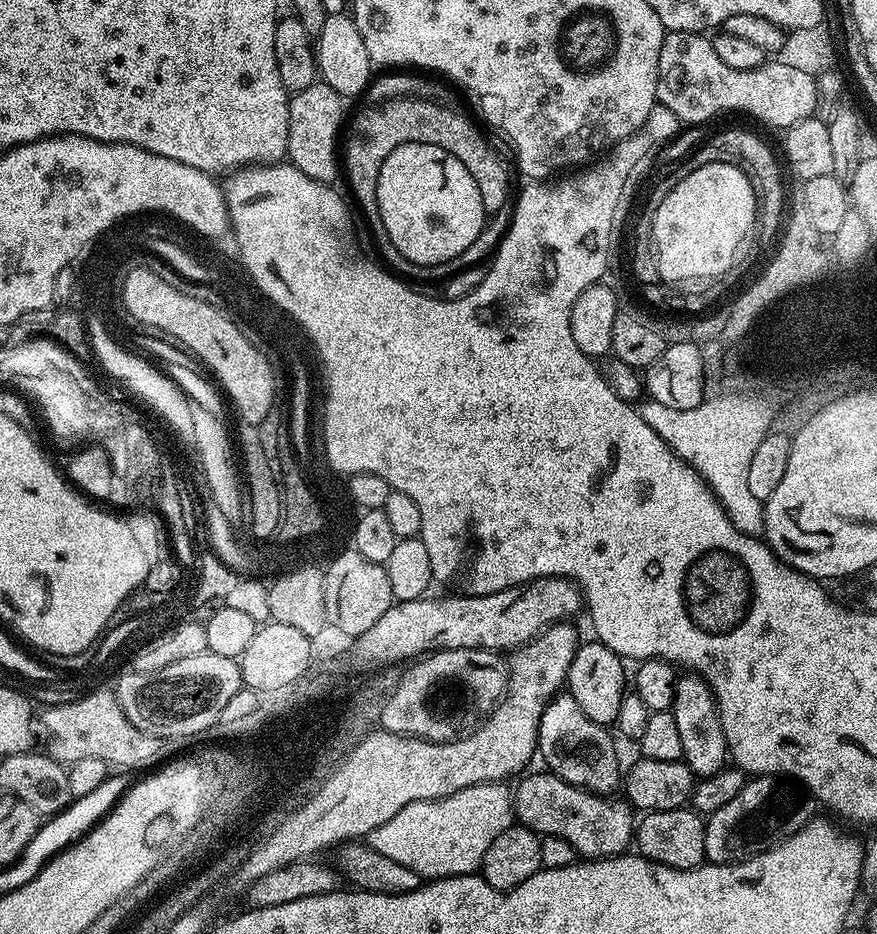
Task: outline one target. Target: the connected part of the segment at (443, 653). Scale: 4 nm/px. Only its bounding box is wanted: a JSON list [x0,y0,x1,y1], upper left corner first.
[379,648,508,740]

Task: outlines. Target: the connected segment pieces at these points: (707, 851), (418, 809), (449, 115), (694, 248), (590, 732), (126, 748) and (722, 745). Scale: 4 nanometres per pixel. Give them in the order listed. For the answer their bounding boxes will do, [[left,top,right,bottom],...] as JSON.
[[704,774,817,864],[370,782,514,881],[342,101,510,215],[652,161,758,282],[536,694,622,794],[38,686,181,770],[671,674,730,778]]

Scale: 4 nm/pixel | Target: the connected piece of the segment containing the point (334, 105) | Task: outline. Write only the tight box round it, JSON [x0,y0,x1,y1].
[287,82,346,182]

